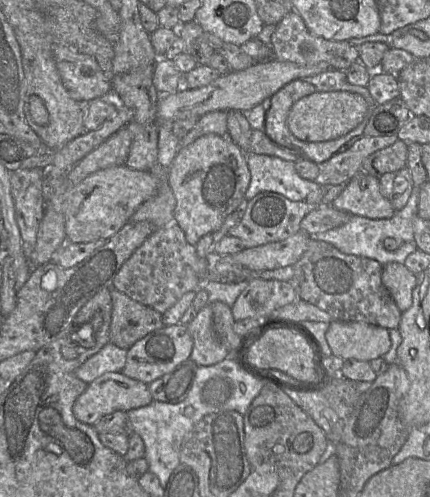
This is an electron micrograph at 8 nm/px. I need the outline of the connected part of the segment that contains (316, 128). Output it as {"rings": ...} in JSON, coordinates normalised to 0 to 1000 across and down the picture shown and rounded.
{"rings":[[[809,183],[733,185],[695,199],[677,215],[667,254],[702,284],[777,282],[828,258],[858,225],[858,209],[835,189]]]}

